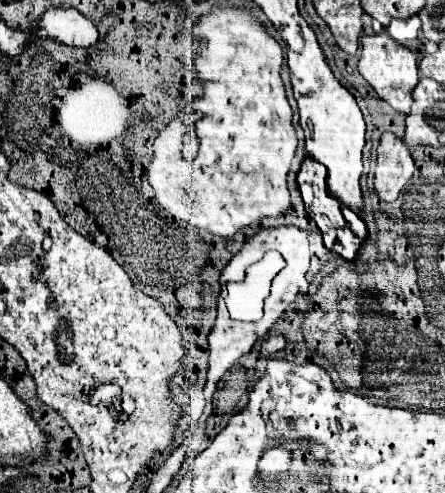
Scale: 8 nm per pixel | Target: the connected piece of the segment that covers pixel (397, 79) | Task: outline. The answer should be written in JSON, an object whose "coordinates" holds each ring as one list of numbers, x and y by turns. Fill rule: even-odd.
{"coordinates":[[387,32,381,34,365,34,361,38,361,58,359,58,359,72,361,76,371,84,371,88,377,92,381,100,385,100,393,110,407,114,411,108,411,92,419,82,419,70,417,70,417,56,407,48,391,40]]}

